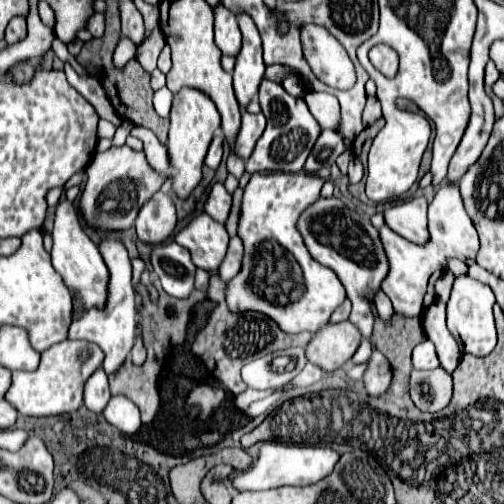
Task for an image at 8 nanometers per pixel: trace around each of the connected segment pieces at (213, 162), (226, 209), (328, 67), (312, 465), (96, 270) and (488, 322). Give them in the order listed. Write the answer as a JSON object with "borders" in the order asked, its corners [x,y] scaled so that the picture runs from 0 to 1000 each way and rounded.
{"borders":[[[[429,264],[429,268],[425,268],[425,276],[421,276],[421,288],[417,288],[417,296],[413,296],[409,319],[405,319],[413,331],[433,335],[433,327],[437,327],[437,319],[440,319],[440,308],[444,304],[442,284],[444,272],[440,272],[437,264]]],[[[429,363],[421,371],[405,415],[433,442],[448,442],[448,435],[456,427],[456,415],[460,415],[460,387],[448,379],[448,371],[440,363]]],[[[639,50],[595,54],[599,97],[621,145],[655,173],[694,177],[706,165],[702,125],[679,85]]],[[[536,875],[516,887],[508,919],[500,919],[492,935],[480,935],[460,950],[460,966],[468,974],[520,974],[560,962],[619,962],[651,946],[663,935],[671,911],[675,899],[651,885]]],[[[119,399],[111,411],[111,435],[107,435],[107,454],[103,454],[103,526],[119,542],[127,565],[147,581],[155,613],[206,613],[214,597],[214,530],[202,518],[198,494],[183,482],[183,474],[167,462],[159,438],[155,438],[155,419],[139,399]]],[[[907,550],[899,562],[893,591],[885,611],[889,657],[909,677],[915,702],[933,700],[944,708],[968,704],[984,688],[984,653],[980,653],[980,581],[968,565],[937,554],[937,550]]]]}

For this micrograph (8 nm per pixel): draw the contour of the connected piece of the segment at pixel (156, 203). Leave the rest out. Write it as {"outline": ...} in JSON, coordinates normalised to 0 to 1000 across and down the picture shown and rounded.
{"outline":[[[313,379],[274,423],[270,458],[274,474],[290,486],[313,486],[345,466],[349,415],[337,387]]]}

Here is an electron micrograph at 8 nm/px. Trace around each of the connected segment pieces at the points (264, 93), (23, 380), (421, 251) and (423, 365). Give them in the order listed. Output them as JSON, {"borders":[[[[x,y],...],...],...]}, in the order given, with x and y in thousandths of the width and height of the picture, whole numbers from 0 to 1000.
{"borders":[[[[524,157],[520,173],[512,181],[520,224],[532,236],[528,260],[508,284],[504,304],[488,319],[488,339],[492,343],[512,343],[512,339],[575,339],[591,343],[603,335],[603,319],[615,308],[627,276],[635,272],[639,252],[631,240],[619,232],[607,200],[599,192],[579,192],[575,185],[563,181],[560,169]]],[[[123,677],[99,696],[83,700],[79,728],[63,740],[28,736],[24,768],[12,780],[12,796],[20,796],[40,823],[60,827],[99,827],[155,815],[167,800],[167,760],[175,748],[198,732],[206,720],[206,696],[190,681],[175,677]]],[[[881,363],[873,371],[873,379],[861,387],[861,395],[853,403],[849,458],[853,458],[853,478],[829,486],[829,482],[802,478],[802,470],[774,458],[766,446],[754,454],[758,482],[762,482],[766,506],[774,514],[774,546],[762,554],[758,577],[774,589],[782,617],[810,633],[837,629],[845,621],[845,613],[865,597],[861,562],[889,534],[893,514],[913,514],[913,518],[925,518],[929,526],[937,526],[937,522],[944,522],[944,506],[952,494],[948,462],[944,462],[929,423],[921,419],[917,391],[913,391],[913,379],[905,367]]],[[[849,673],[821,688],[817,724],[821,724],[821,732],[865,732],[873,724],[865,696],[861,696],[861,685]]]]}

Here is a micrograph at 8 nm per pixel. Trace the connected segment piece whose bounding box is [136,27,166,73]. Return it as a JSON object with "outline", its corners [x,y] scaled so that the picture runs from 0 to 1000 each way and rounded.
{"outline":[[[310,54],[310,58],[294,69],[294,77],[274,93],[270,113],[278,117],[278,129],[282,129],[294,145],[302,145],[302,141],[310,137],[310,121],[313,121],[313,109],[317,109],[317,101],[321,101],[325,89],[329,89],[325,69],[321,69],[321,62]]]}

